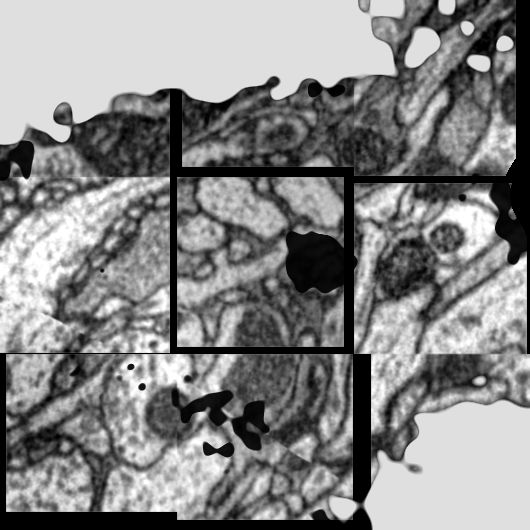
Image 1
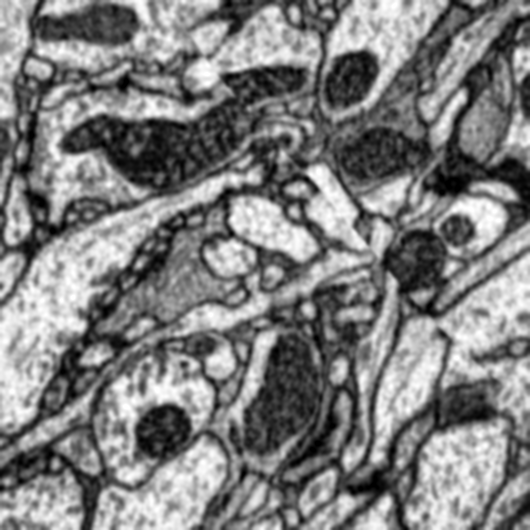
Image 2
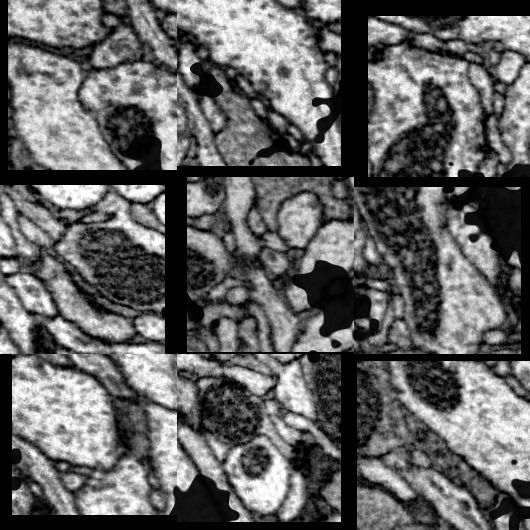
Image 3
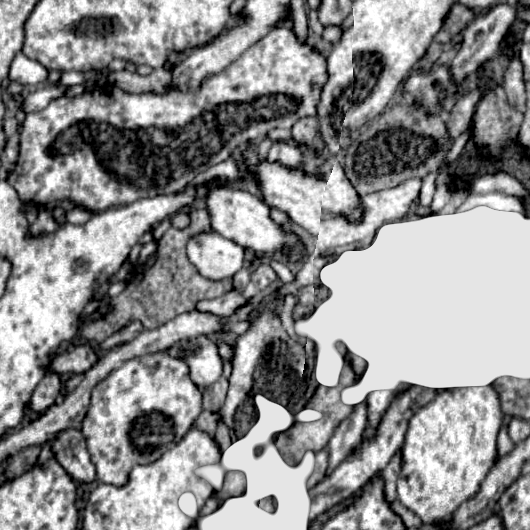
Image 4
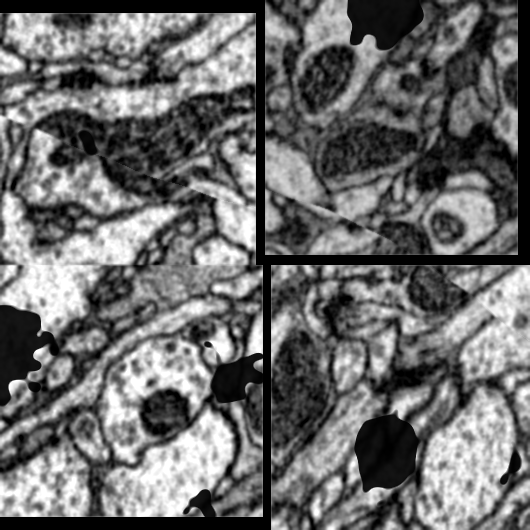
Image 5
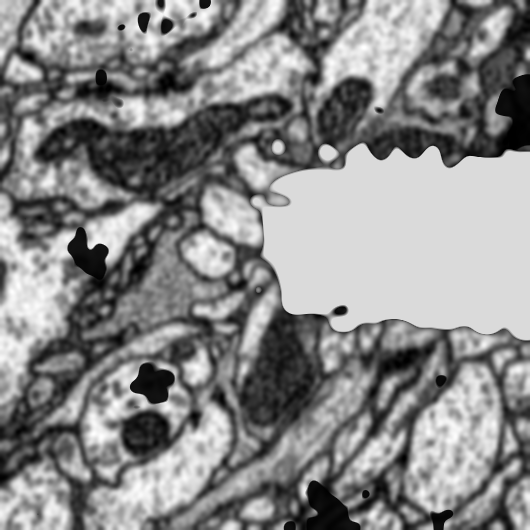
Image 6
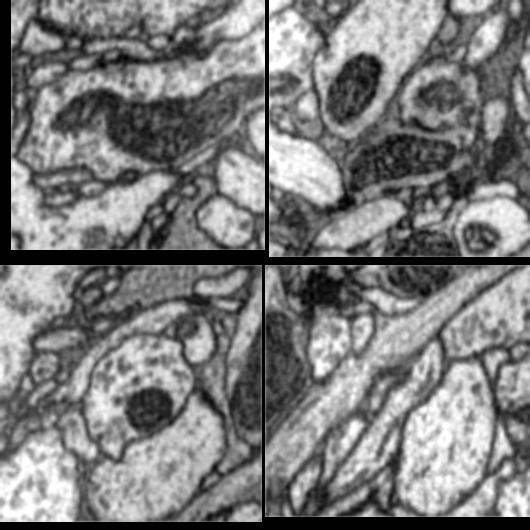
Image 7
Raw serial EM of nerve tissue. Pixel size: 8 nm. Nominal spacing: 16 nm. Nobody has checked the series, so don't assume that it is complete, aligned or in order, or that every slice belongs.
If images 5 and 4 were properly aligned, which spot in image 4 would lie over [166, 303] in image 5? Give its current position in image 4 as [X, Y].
[152, 322]

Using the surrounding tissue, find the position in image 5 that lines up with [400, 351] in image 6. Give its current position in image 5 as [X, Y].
[413, 373]

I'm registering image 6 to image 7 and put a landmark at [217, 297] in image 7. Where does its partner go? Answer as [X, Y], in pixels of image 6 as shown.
[213, 321]

